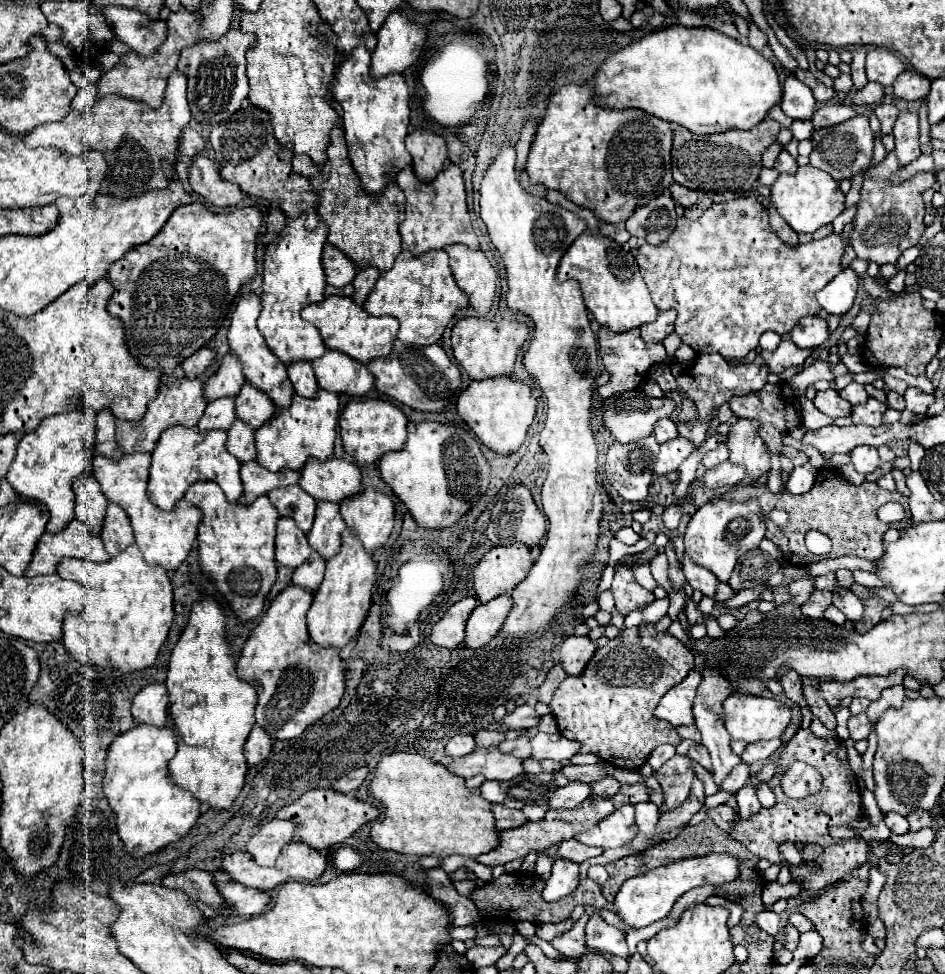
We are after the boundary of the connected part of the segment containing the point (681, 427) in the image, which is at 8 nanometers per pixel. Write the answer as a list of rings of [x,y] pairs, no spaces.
[[[708,422],[706,424],[678,424],[678,432],[688,438],[694,444],[694,450],[698,450],[698,446],[706,440],[706,430],[708,430]]]

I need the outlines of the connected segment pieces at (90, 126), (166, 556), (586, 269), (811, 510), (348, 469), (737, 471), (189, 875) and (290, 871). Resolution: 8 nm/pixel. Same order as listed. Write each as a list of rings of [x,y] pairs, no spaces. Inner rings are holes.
[[[174,70],[168,78],[168,86],[160,108],[150,108],[148,104],[118,94],[106,94],[92,110],[72,110],[64,120],[42,124],[34,128],[26,142],[30,146],[56,146],[70,156],[80,156],[90,150],[100,150],[108,162],[106,176],[102,180],[100,192],[114,192],[114,196],[138,196],[150,188],[166,188],[166,178],[162,174],[162,160],[168,158],[176,162],[176,148],[180,138],[180,128],[190,122],[190,108],[186,100],[186,78],[184,72]]]
[[[148,452],[124,454],[120,460],[112,460],[108,456],[98,454],[92,460],[92,468],[94,468],[96,480],[100,482],[100,488],[102,488],[104,496],[108,500],[116,502],[116,504],[120,502],[120,506],[126,510],[126,514],[132,522],[136,544],[140,546],[140,552],[144,556],[160,554],[160,562],[148,560],[148,564],[160,564],[166,570],[176,570],[180,566],[180,562],[186,560],[190,548],[194,546],[196,530],[198,530],[198,524],[202,520],[200,508],[190,504],[186,498],[178,500],[176,510],[172,510],[172,512],[162,512],[160,508],[152,506],[152,502],[148,498],[148,492],[146,492],[148,468],[150,468],[150,454]]]
[[[590,230],[582,232],[576,242],[566,250],[558,266],[558,280],[574,278],[580,284],[586,308],[594,314],[598,324],[608,326],[614,332],[626,332],[640,328],[656,320],[658,308],[650,298],[650,292],[640,276],[636,258],[624,252],[624,248],[602,234],[592,234]]]
[[[822,468],[818,474],[826,474],[826,476],[818,476],[814,488],[806,494],[800,494],[800,496],[788,494],[786,490],[772,494],[768,490],[768,486],[756,488],[756,486],[744,484],[744,486],[730,488],[722,498],[728,498],[728,500],[752,500],[752,498],[756,498],[760,504],[762,516],[764,516],[764,524],[768,528],[766,538],[772,540],[782,550],[784,558],[794,566],[806,566],[806,564],[814,562],[814,558],[816,558],[804,546],[804,536],[808,530],[818,530],[818,532],[830,536],[834,548],[826,558],[858,556],[858,558],[866,558],[866,560],[878,560],[884,554],[882,536],[890,528],[890,524],[880,522],[876,512],[886,502],[900,502],[906,508],[906,518],[902,522],[898,522],[898,528],[906,528],[908,524],[912,524],[912,516],[908,512],[908,496],[900,494],[898,490],[888,492],[888,490],[882,490],[882,488],[878,488],[878,484],[868,482],[868,480],[862,482],[860,486],[854,486],[848,480],[844,480],[842,476],[836,476],[838,472],[832,468]],[[774,508],[786,510],[790,514],[790,522],[784,528],[776,528],[770,522],[768,514],[764,512],[764,510],[774,510]]]
[[[310,458],[302,468],[300,486],[316,500],[340,502],[344,496],[354,496],[360,492],[360,480],[362,476],[358,466],[344,458]]]
[[[722,462],[710,470],[706,470],[706,476],[702,478],[702,482],[708,488],[722,488],[722,486],[736,486],[744,480],[744,468]]]
[[[186,870],[180,874],[168,874],[160,882],[166,888],[184,890],[192,900],[200,900],[204,904],[220,904],[220,896],[216,896],[212,874],[204,870]]]
[[[290,842],[282,848],[278,860],[274,866],[260,866],[252,860],[252,856],[248,856],[248,852],[234,852],[230,856],[222,858],[222,870],[234,880],[240,882],[248,888],[256,888],[256,890],[264,890],[264,892],[272,892],[276,886],[290,882],[290,880],[298,880],[298,882],[314,882],[326,868],[326,858],[324,854],[316,852],[314,848],[308,848],[306,844],[300,842]]]

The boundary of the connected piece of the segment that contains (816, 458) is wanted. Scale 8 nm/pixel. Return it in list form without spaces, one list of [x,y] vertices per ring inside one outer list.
[[[786,434],[782,436],[782,442],[784,442],[784,444],[796,447],[797,450],[804,452],[807,455],[809,463],[812,464],[812,466],[818,469],[823,466],[825,458],[822,456],[822,454],[820,454],[820,452],[818,452],[818,450],[812,448],[812,446],[808,446],[807,444],[802,443],[802,441],[800,440],[786,436]]]

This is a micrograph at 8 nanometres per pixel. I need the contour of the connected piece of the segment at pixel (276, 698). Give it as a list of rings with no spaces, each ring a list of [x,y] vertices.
[[[314,550],[308,560],[294,570],[292,582],[300,586],[288,584],[278,596],[272,598],[260,624],[250,632],[238,660],[244,680],[252,680],[252,684],[256,684],[256,722],[272,738],[298,738],[310,724],[318,722],[326,712],[336,708],[344,694],[346,670],[344,660],[340,658],[340,648],[316,646],[310,640],[306,626],[306,610],[310,608],[314,596],[312,590],[320,586],[322,576],[324,558]]]

